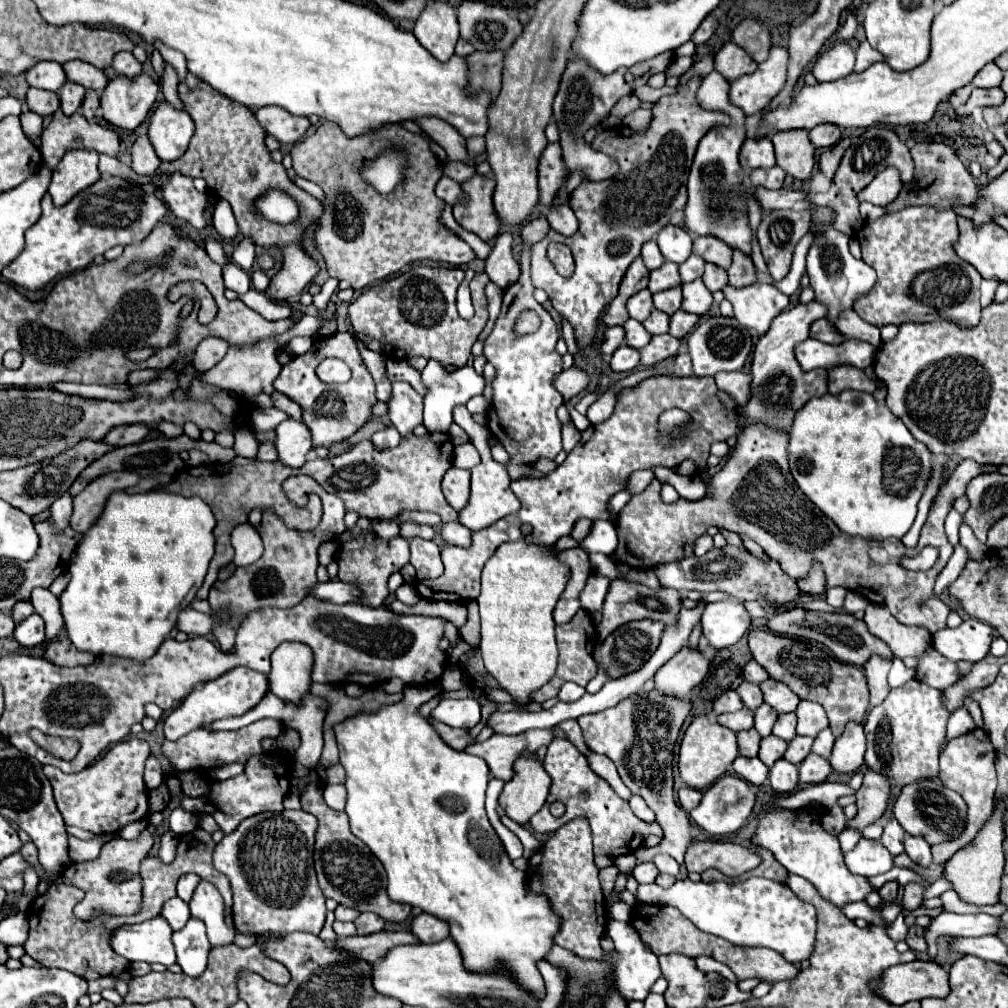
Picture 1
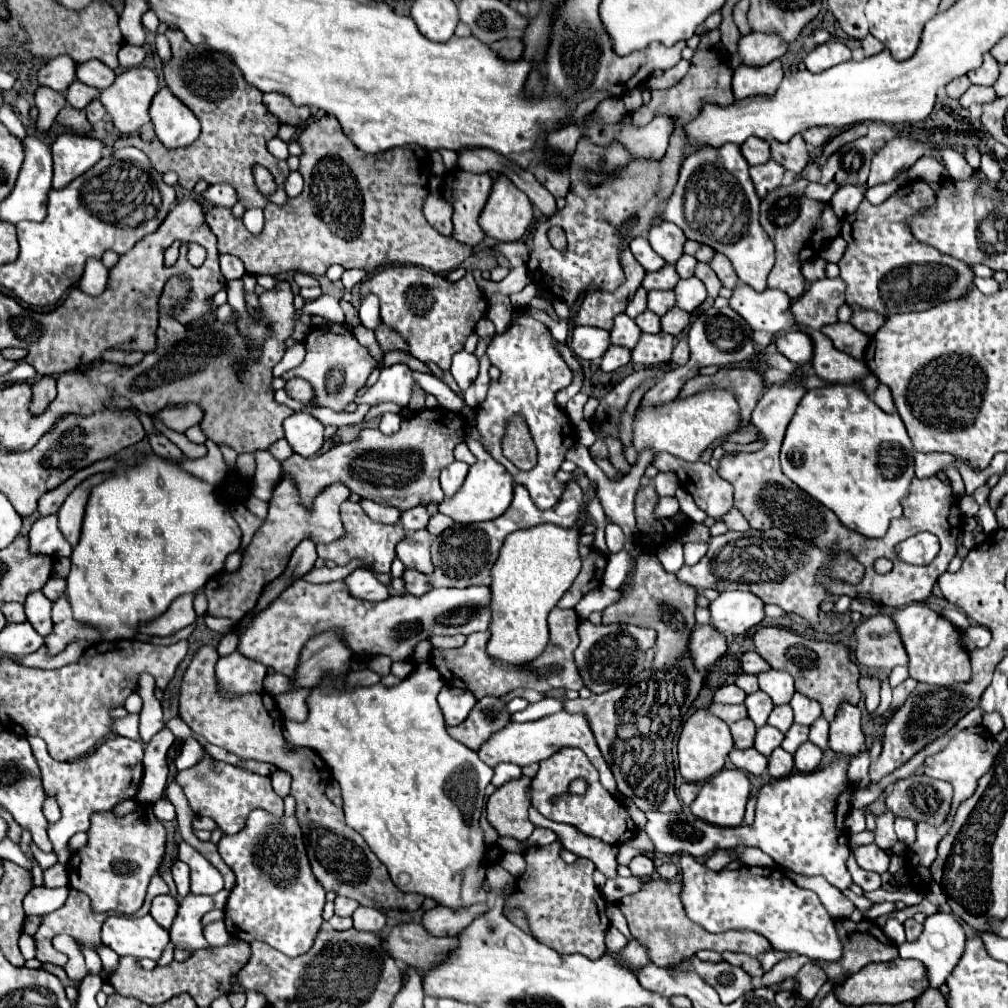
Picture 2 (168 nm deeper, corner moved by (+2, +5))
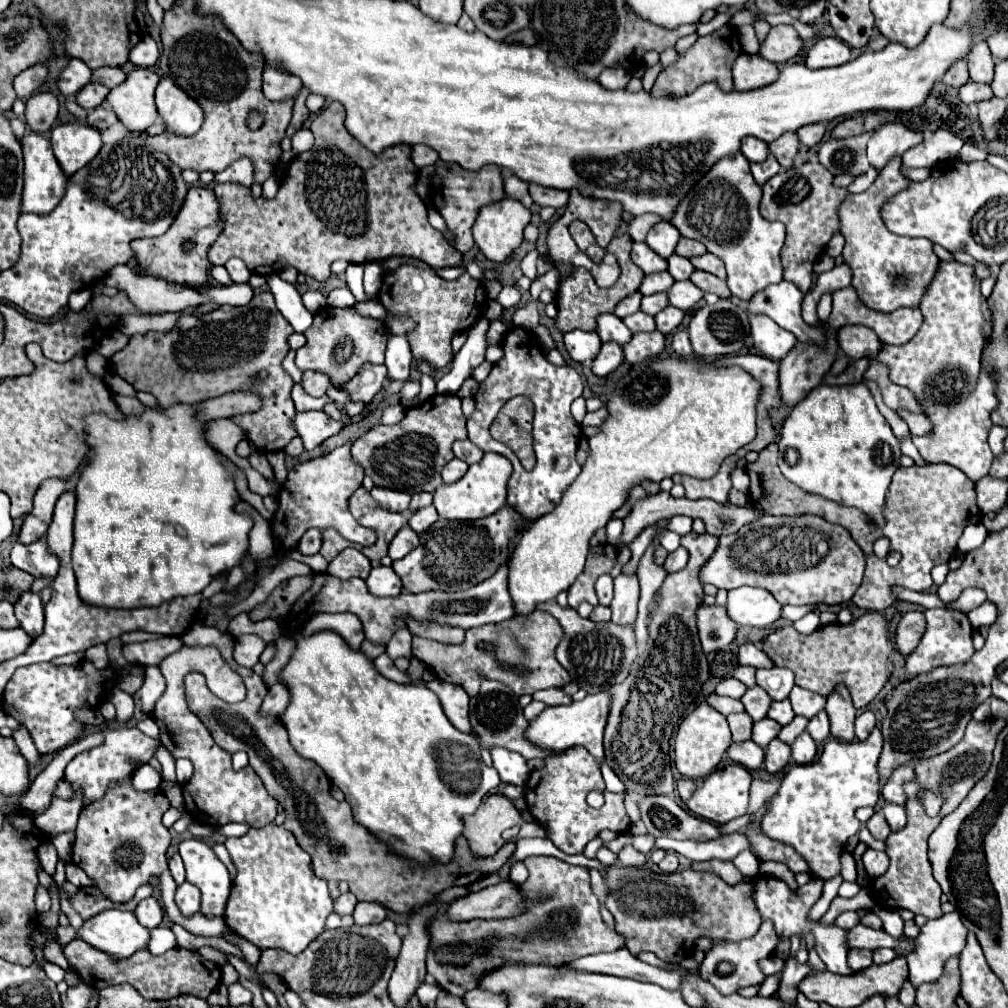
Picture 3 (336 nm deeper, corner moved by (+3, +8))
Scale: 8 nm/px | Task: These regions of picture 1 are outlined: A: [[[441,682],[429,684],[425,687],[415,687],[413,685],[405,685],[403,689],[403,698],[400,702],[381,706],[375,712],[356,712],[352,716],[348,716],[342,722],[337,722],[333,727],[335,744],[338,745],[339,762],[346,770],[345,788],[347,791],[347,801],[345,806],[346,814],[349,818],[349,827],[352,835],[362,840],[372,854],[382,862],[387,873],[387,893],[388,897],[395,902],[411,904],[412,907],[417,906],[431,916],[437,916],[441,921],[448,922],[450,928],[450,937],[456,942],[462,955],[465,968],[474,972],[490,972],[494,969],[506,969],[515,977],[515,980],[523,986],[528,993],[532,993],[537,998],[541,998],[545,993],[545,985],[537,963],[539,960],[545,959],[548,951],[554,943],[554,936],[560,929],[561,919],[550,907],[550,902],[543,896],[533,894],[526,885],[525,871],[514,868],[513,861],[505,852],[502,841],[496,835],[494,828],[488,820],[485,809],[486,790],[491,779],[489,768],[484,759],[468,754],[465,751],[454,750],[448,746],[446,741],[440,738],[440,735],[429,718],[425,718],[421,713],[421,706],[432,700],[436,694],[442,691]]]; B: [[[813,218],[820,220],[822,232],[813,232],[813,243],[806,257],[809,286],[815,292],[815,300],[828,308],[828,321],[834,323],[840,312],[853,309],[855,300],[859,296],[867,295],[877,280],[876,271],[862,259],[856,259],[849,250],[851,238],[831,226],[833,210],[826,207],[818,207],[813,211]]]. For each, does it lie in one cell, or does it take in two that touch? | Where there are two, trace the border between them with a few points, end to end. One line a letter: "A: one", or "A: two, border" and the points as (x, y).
A: one
B: one

